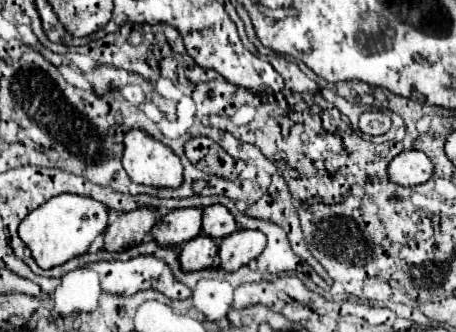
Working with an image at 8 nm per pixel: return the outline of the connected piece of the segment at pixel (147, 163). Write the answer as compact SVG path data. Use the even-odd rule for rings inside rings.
M129 130L123 144L123 168L133 182L165 188L177 188L183 182L179 156L145 130Z

